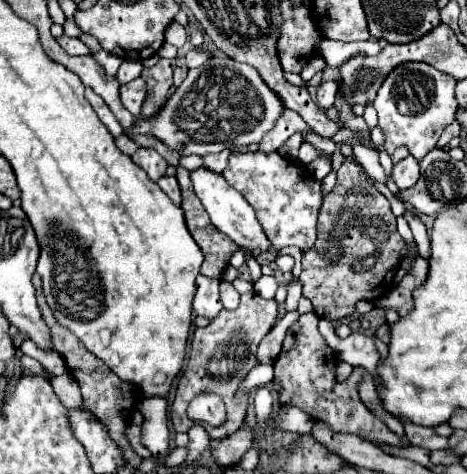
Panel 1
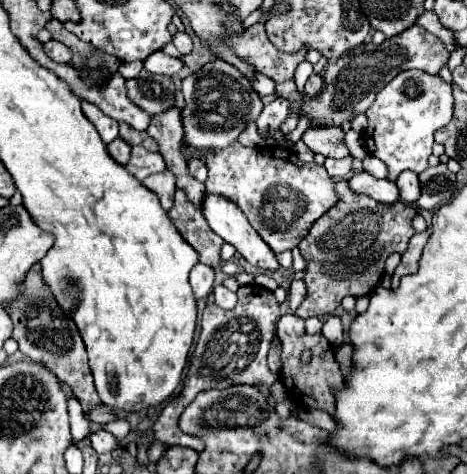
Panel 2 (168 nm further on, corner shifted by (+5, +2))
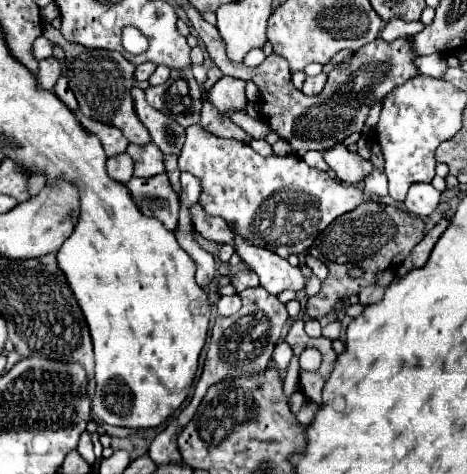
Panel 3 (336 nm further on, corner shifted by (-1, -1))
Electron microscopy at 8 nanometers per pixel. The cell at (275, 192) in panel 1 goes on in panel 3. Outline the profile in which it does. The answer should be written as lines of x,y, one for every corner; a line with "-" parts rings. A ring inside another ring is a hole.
194,124
186,128
186,142
182,148
182,154
178,158
180,170
190,172
200,180
200,206
208,216
220,216
226,220
230,228
234,228
246,242
254,246
268,248
276,252
282,258
288,258
290,254
302,254
306,252
314,238
338,216
354,210
358,204
362,204
362,188
358,186
344,186
336,180
332,180
328,174
310,168
300,156
268,156
262,158
258,152
254,152
248,144
238,140
226,140
218,138
210,132
206,132
202,126

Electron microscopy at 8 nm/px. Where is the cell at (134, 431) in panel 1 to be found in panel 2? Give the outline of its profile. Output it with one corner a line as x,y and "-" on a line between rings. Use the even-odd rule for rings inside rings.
104,429
92,433
90,439
92,439
92,447
94,447
98,453
114,453
114,451
120,451
118,439
116,439
112,433
104,431

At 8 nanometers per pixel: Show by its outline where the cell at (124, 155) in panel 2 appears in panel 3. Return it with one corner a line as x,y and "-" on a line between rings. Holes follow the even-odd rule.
120,154
118,158
108,158
108,162
106,162
108,176
120,184
126,184
132,178
132,168
134,168
134,164
130,162
128,154

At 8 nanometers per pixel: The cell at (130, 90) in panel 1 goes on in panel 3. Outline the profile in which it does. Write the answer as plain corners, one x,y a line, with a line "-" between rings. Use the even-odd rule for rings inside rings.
192,66
172,70
170,78
160,86
148,86
146,100
156,110
170,114
184,128
200,122
202,92
192,76

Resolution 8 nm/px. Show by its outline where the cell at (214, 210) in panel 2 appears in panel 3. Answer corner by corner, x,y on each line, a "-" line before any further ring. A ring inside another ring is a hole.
238,234
234,236
238,242
238,256
258,274
260,286
264,286
270,294
280,294
284,290
304,290
306,278
302,276
298,266
290,266
288,260
280,258
278,254
270,254
270,250
242,242

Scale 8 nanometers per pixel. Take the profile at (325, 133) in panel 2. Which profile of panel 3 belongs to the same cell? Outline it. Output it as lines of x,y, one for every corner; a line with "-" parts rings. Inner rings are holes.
344,144
332,146
330,150
322,152
326,164
336,172
338,180
348,184
358,184
372,174
370,160
360,158
356,152
352,154

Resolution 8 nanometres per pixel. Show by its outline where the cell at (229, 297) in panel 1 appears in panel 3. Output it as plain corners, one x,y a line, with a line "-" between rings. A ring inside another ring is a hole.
234,294
234,296
222,296
218,302
216,302
216,308
218,308
218,314
220,316
232,316
240,310
240,296

